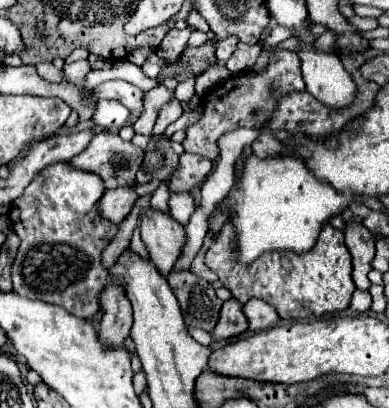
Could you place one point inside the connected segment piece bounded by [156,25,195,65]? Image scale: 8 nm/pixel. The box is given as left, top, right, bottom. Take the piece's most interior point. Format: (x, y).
(171, 48)

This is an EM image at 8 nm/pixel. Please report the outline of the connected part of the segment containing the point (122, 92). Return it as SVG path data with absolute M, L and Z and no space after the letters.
M106 81L94 87L94 97L100 99L116 99L122 105L126 105L132 113L132 119L129 119L122 125L133 126L142 111L142 89L138 89L136 85L128 83L128 81Z

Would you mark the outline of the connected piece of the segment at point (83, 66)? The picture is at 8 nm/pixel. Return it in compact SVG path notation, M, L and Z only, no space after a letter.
M84 59L84 61L76 61L76 63L70 63L70 65L64 65L66 81L70 81L70 83L76 85L76 87L80 87L82 91L86 91L86 87L84 87L84 79L86 79L86 75L88 75L90 71L92 71L92 69L90 69L88 59Z

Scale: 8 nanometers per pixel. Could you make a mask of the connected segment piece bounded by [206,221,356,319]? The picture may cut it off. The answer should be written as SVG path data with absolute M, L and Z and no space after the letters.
M230 221L224 223L216 241L206 251L206 265L218 275L224 287L228 287L240 303L252 297L270 303L282 319L310 319L326 313L342 311L350 305L352 291L352 257L344 245L344 233L332 225L322 225L316 245L308 253L294 251L268 251L252 263L240 263L236 259L236 231Z

